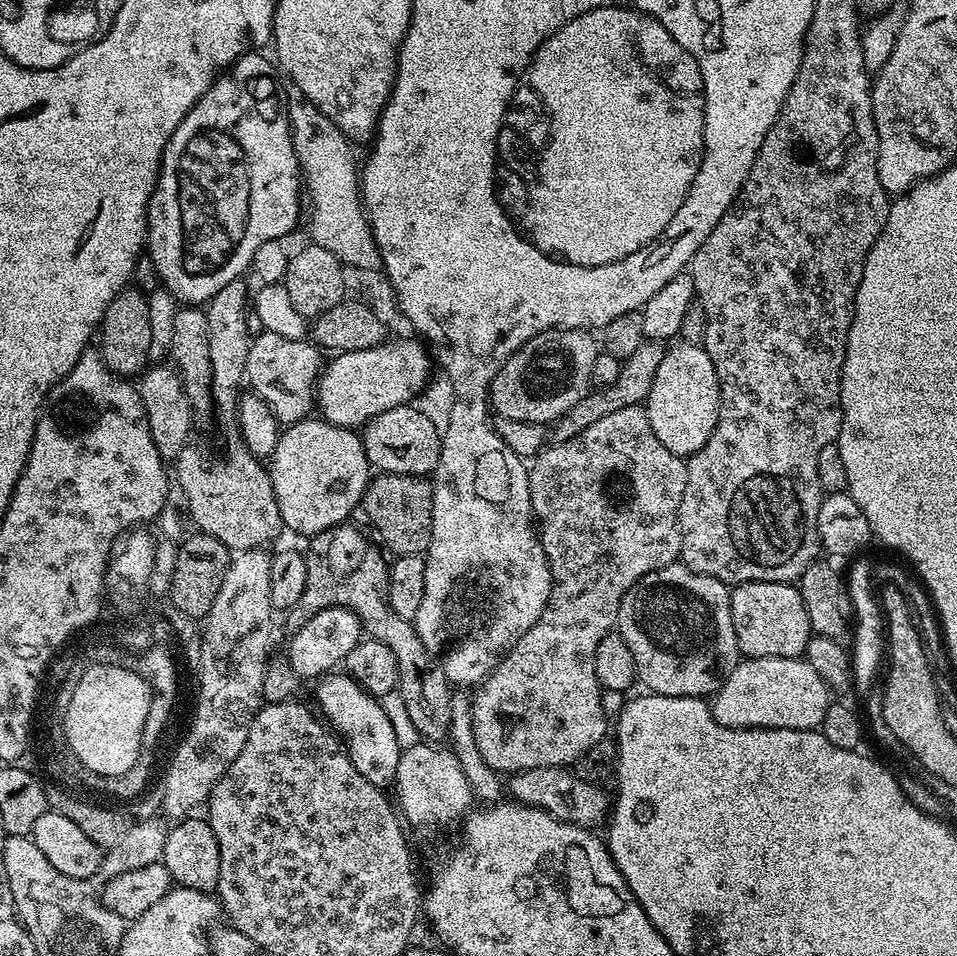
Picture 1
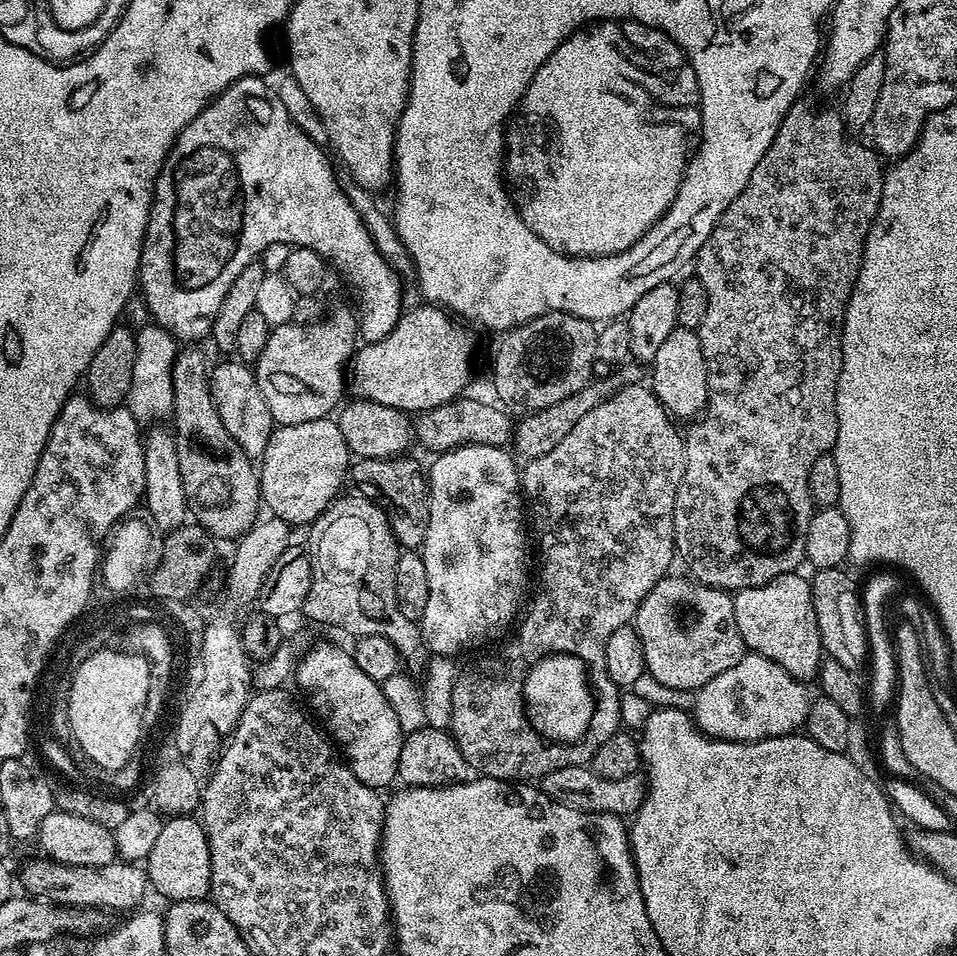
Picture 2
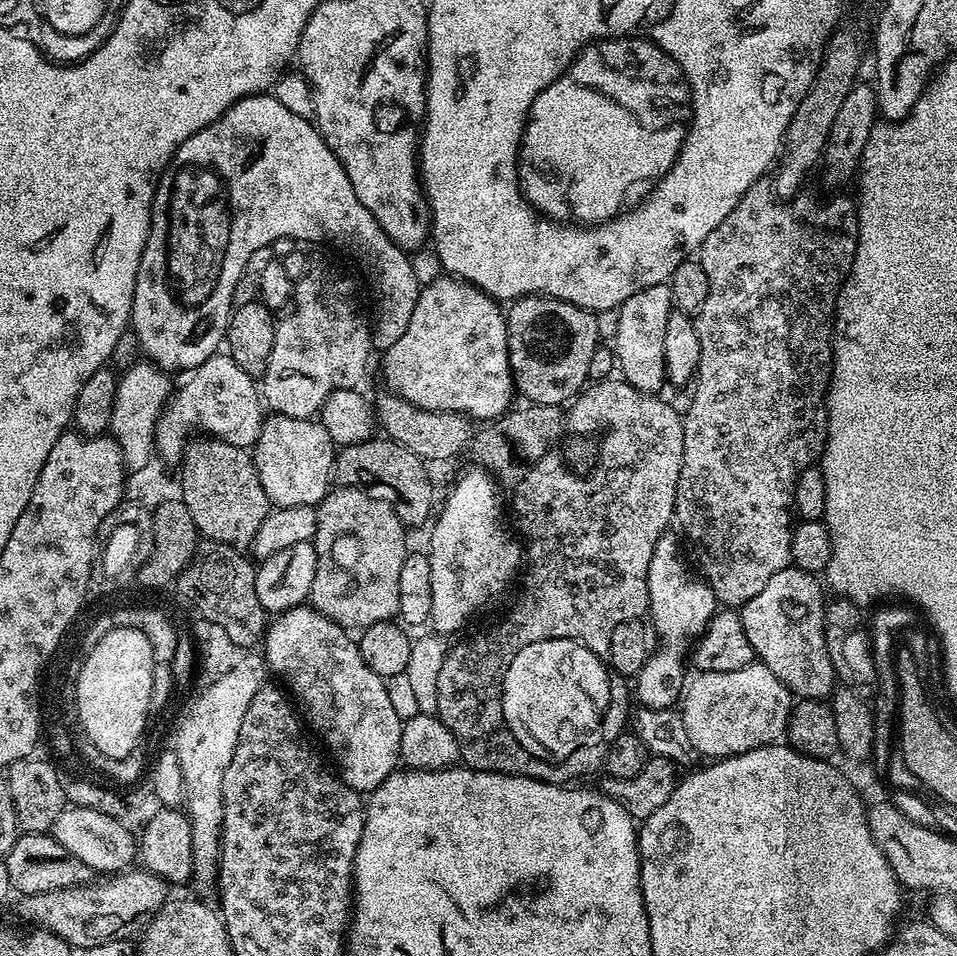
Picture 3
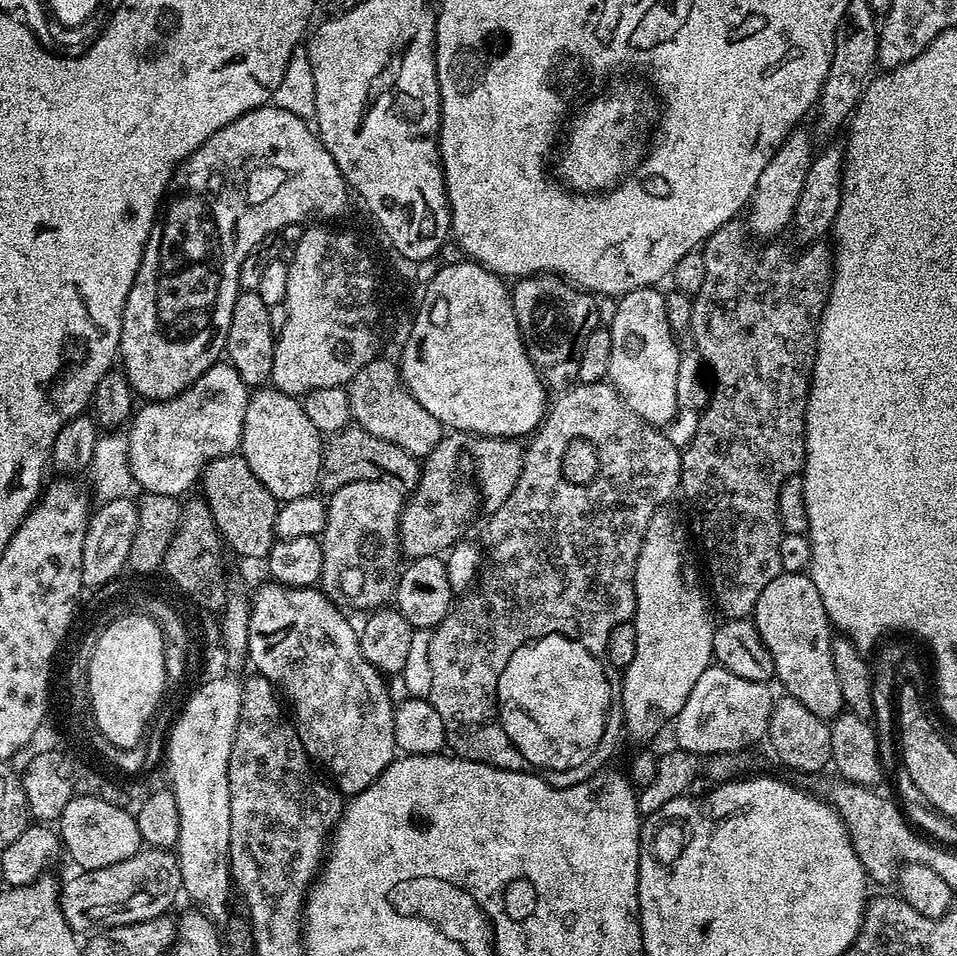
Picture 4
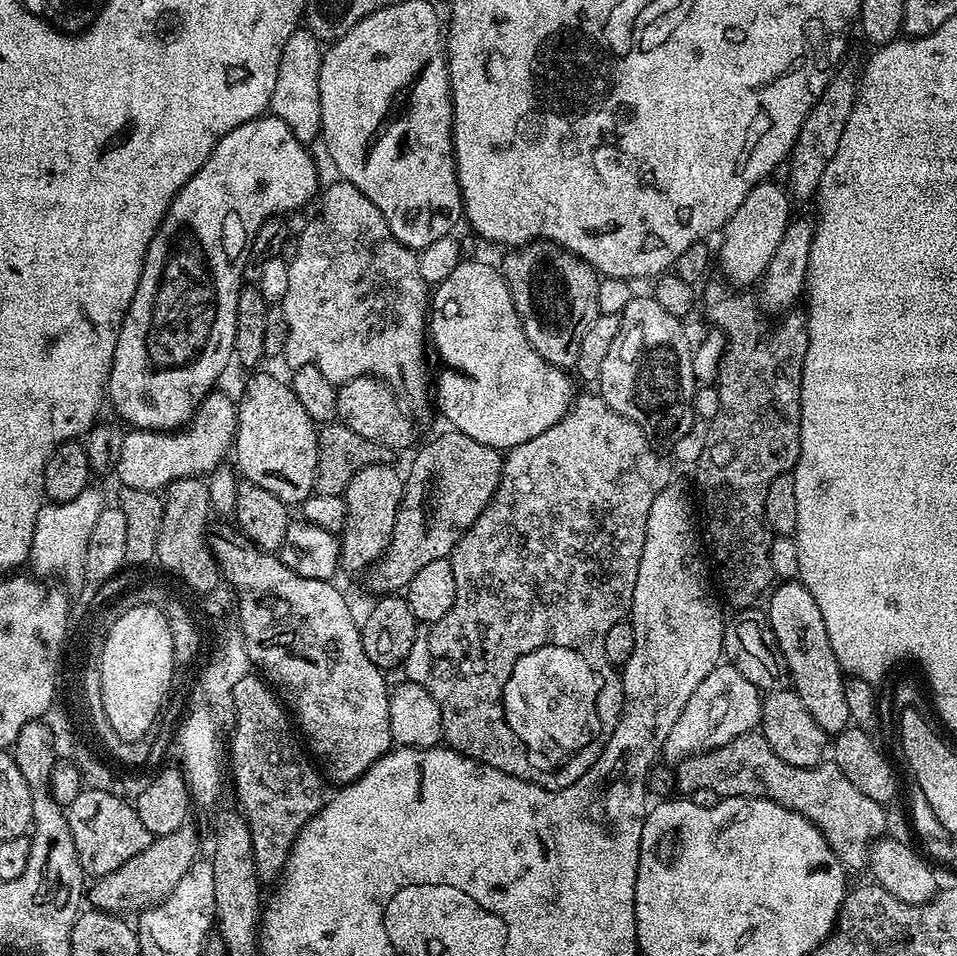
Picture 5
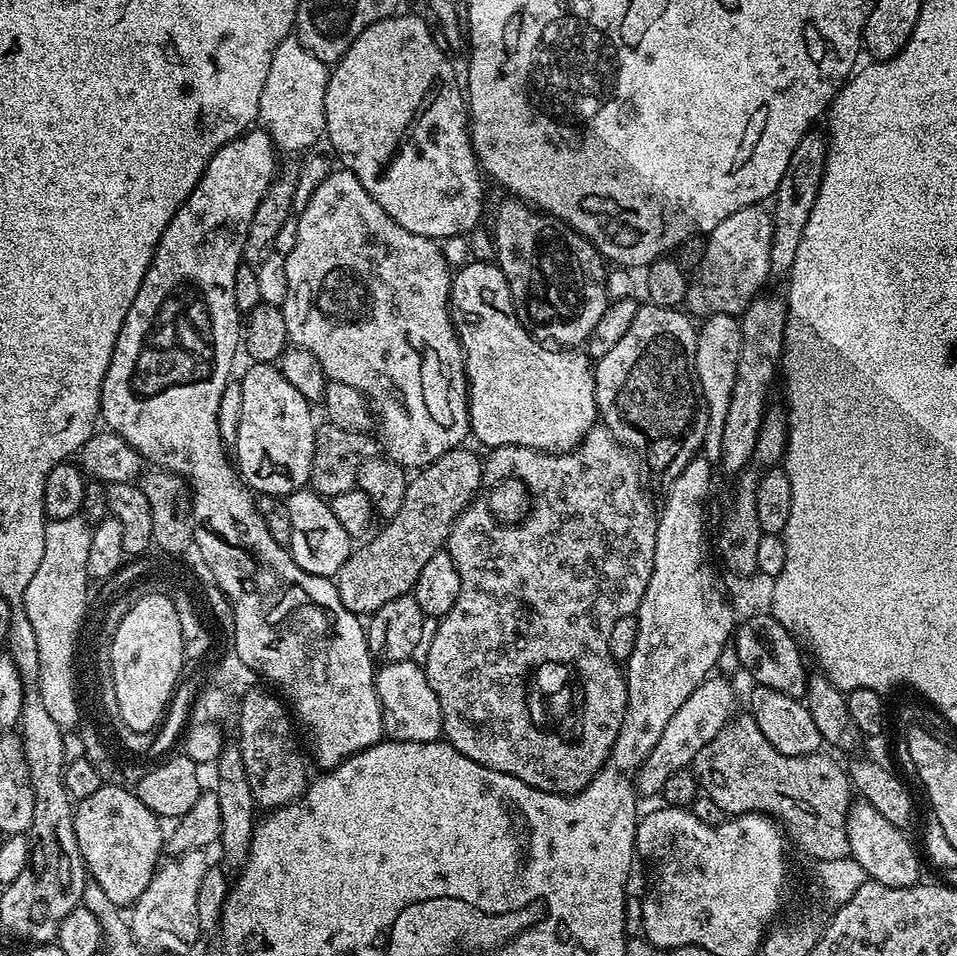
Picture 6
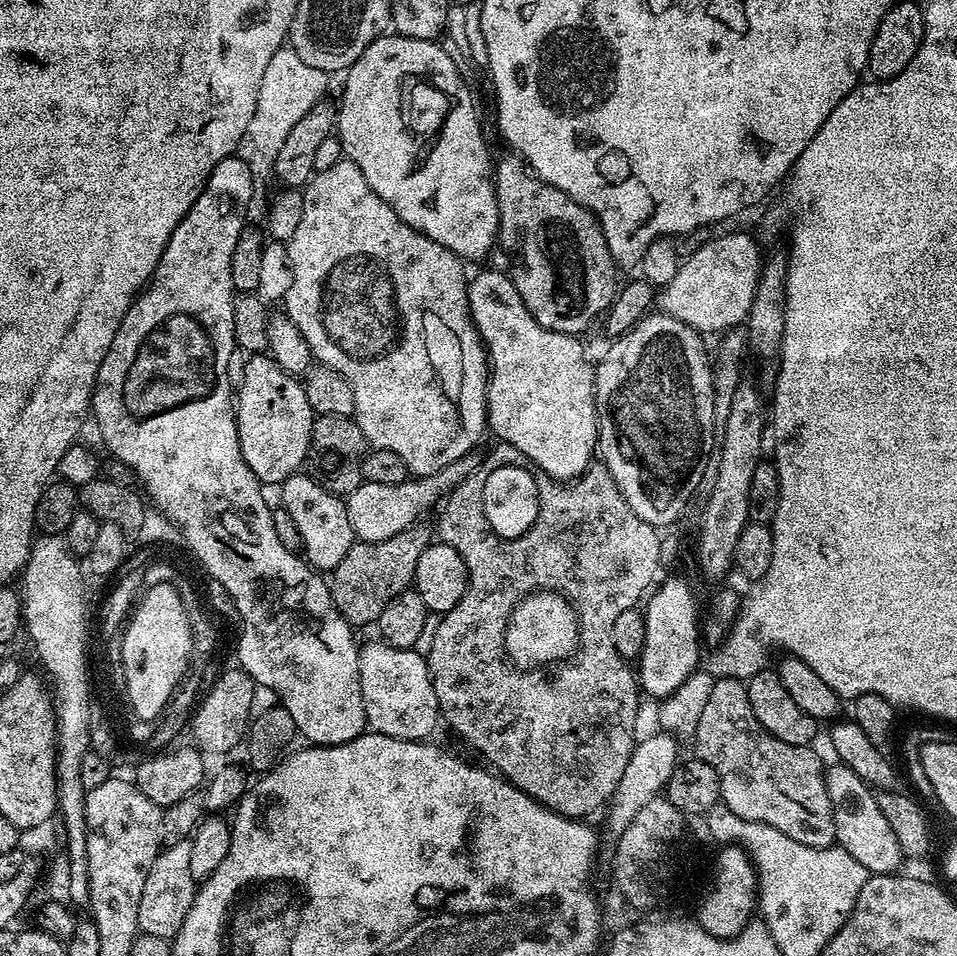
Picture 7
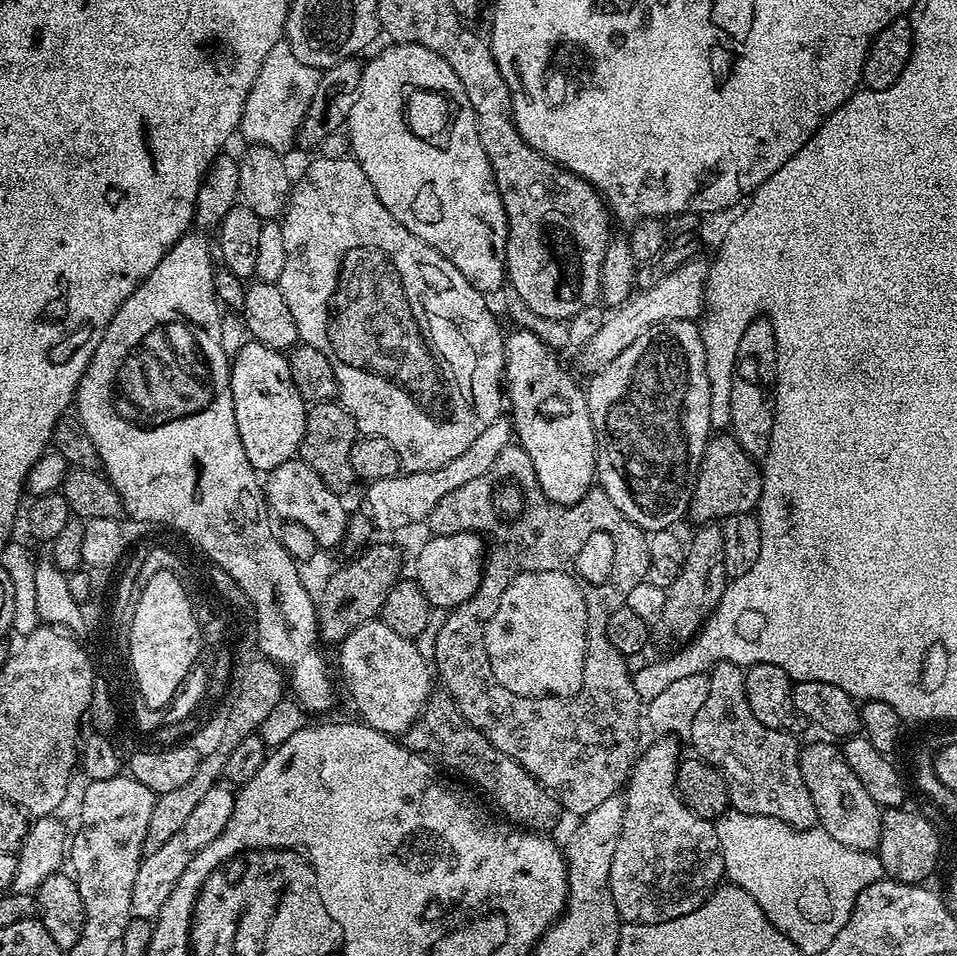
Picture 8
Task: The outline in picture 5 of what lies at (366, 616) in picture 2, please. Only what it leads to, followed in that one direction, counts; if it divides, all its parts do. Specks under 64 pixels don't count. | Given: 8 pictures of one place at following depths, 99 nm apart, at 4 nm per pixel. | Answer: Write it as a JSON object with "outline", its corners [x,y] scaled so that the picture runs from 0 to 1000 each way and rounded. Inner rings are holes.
{"outline":[[[409,484],[392,485],[391,487],[382,487],[378,492],[374,492],[374,496],[370,496],[370,500],[366,500],[366,504],[359,514],[359,528],[362,529],[362,546],[359,547],[358,556],[354,558],[355,567],[355,594],[364,598],[376,598],[388,594],[398,579],[403,575],[405,568],[410,566],[410,560],[414,553],[414,543],[416,542],[416,533],[418,526],[422,520],[422,503],[423,499],[418,498],[410,491]]]}

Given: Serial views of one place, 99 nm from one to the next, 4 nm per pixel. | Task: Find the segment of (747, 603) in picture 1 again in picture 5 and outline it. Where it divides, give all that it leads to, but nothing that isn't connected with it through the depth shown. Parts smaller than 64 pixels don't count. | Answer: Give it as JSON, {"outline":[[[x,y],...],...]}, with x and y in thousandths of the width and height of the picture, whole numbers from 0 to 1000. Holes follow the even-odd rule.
{"outline":[[[835,609],[812,610],[801,628],[803,650],[809,659],[809,667],[813,667],[815,683],[819,685],[822,706],[828,706],[827,723],[838,730],[838,738],[842,738],[843,745],[851,750],[851,755],[855,755],[855,759],[859,759],[861,766],[879,766],[888,757],[888,742],[884,740],[882,721],[884,707],[867,676],[867,667],[863,667],[863,651],[859,651],[859,638],[855,638],[855,630],[851,630],[846,617],[842,617],[842,613]]]}

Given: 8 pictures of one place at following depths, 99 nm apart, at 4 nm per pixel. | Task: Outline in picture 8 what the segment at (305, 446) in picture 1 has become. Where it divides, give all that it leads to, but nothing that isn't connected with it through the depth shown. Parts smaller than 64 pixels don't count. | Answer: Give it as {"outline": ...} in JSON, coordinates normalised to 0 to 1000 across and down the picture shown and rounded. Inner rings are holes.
{"outline":[[[261,358],[253,362],[247,372],[241,373],[240,392],[245,437],[249,446],[249,458],[253,458],[253,471],[257,471],[257,479],[261,479],[261,487],[268,491],[269,495],[285,494],[287,490],[295,487],[295,483],[306,480],[312,474],[320,446],[320,419],[311,412],[307,395],[303,395],[300,371],[277,360]]]}

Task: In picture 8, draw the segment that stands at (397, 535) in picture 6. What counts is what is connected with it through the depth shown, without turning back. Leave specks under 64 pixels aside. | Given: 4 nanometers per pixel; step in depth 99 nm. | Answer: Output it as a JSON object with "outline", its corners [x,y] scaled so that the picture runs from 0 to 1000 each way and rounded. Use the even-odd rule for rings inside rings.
{"outline":[[[393,569],[381,575],[377,582],[359,590],[334,615],[334,623],[329,624],[330,647],[334,654],[334,664],[340,671],[357,672],[374,655],[394,647],[403,630],[403,621],[419,606],[418,577],[410,569]]]}

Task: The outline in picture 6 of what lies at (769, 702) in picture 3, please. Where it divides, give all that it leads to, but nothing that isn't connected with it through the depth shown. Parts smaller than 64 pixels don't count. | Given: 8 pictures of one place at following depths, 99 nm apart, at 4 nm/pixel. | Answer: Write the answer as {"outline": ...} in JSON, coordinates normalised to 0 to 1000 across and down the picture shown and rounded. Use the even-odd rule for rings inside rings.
{"outline":[[[741,709],[734,712],[725,722],[725,726],[721,726],[721,730],[717,730],[717,734],[708,738],[704,751],[696,755],[696,764],[692,764],[688,780],[679,785],[675,797],[671,797],[665,811],[665,827],[670,834],[689,834],[696,822],[696,814],[700,814],[700,810],[708,805],[719,803],[729,785],[734,785],[734,780],[738,780],[738,776],[746,773],[762,752],[770,748],[768,722],[759,712],[748,710]]]}

